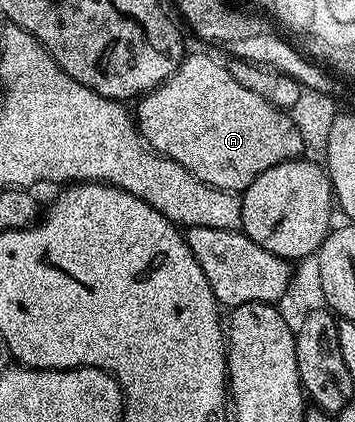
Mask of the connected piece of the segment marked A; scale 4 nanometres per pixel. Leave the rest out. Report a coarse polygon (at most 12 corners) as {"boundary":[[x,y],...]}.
{"boundary":[[210,54],[137,99],[142,139],[241,192],[304,143]]}

